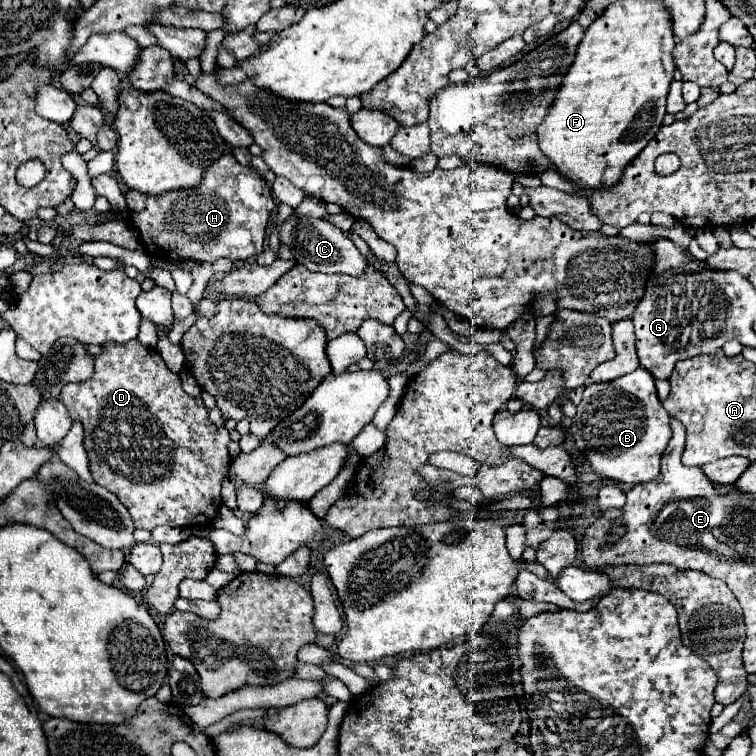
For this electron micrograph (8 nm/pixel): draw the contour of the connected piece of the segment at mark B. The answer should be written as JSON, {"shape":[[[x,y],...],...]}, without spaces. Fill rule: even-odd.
{"shape":[[[643,367],[609,383],[587,385],[569,431],[593,473],[631,485],[653,481],[659,475],[659,463],[671,439],[669,413],[657,397],[653,375]]]}

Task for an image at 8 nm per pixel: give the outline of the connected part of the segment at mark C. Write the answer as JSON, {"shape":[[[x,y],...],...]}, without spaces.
{"shape":[[[295,213],[283,221],[279,227],[279,241],[281,245],[287,245],[295,257],[297,263],[305,265],[309,271],[319,273],[347,273],[347,275],[361,275],[367,269],[367,261],[357,251],[351,237],[335,227],[327,219],[317,217],[297,217]]]}

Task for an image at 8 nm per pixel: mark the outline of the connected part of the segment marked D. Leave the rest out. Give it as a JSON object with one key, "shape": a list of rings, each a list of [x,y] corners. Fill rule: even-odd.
{"shape":[[[137,339],[123,345],[103,345],[103,353],[95,357],[93,377],[67,383],[67,387],[61,389],[61,401],[71,419],[83,423],[85,449],[95,481],[119,497],[129,509],[137,529],[151,531],[159,525],[199,529],[215,519],[219,511],[215,495],[221,491],[221,481],[231,461],[227,453],[227,443],[231,441],[229,431],[225,427],[217,429],[215,423],[211,423],[201,397],[191,397],[183,391],[179,375],[167,369],[155,349],[141,347]]]}

